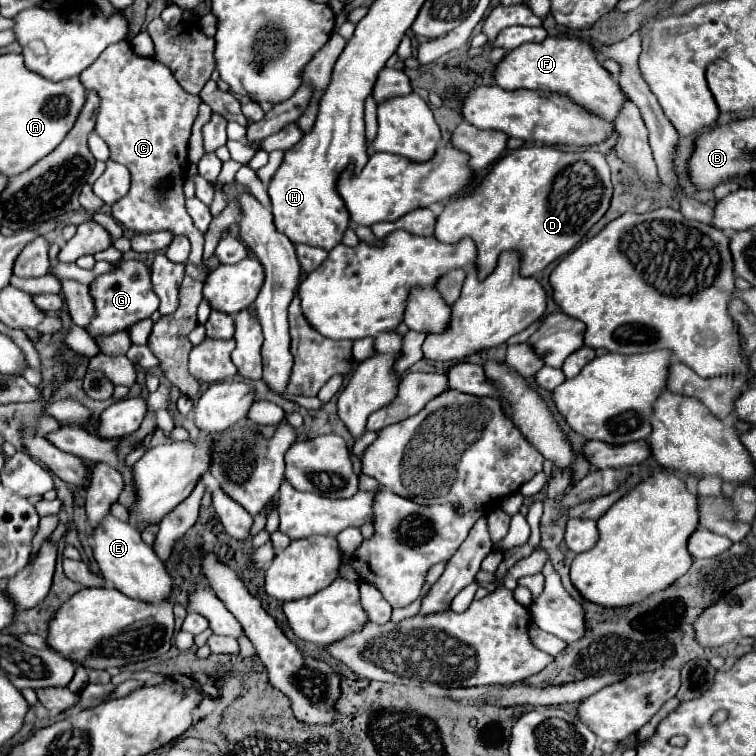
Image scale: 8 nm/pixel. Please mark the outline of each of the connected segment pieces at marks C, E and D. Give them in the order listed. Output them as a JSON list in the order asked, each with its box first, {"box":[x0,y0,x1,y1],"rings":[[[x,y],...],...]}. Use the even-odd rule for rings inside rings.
[{"box":[80,42,206,270],"rings":[[[116,42],[110,44],[94,64],[90,64],[82,74],[80,82],[86,90],[96,90],[102,104],[98,110],[96,120],[96,132],[98,136],[108,144],[110,148],[110,160],[126,166],[132,174],[132,186],[124,198],[112,204],[112,218],[122,224],[124,228],[132,230],[134,234],[148,234],[156,230],[172,230],[174,234],[184,234],[192,242],[192,250],[188,257],[188,263],[196,265],[200,270],[206,270],[206,264],[202,262],[202,246],[204,238],[202,232],[198,232],[192,224],[192,218],[186,212],[184,206],[184,172],[188,166],[188,140],[192,132],[192,124],[198,116],[200,96],[188,94],[172,76],[172,70],[152,58],[142,58],[134,54],[132,46],[128,42]],[[162,180],[172,180],[172,188],[164,194],[164,198],[158,198],[158,186]]]},{"box":[92,514,172,604],"rings":[[[112,514],[96,532],[92,532],[92,548],[94,548],[94,558],[100,566],[100,572],[106,582],[110,582],[116,590],[122,594],[134,598],[134,600],[144,600],[146,604],[160,604],[162,600],[170,600],[172,594],[172,576],[166,570],[166,564],[158,554],[144,544],[140,538],[140,532],[132,528],[128,522],[116,520]]]},{"box":[434,146,612,278],"rings":[[[522,146],[518,150],[508,152],[500,160],[496,160],[490,172],[478,182],[474,190],[468,194],[460,194],[450,200],[436,222],[434,236],[440,242],[454,244],[464,236],[470,236],[478,248],[478,276],[484,278],[496,266],[498,254],[504,250],[520,250],[522,268],[520,274],[534,276],[544,270],[556,258],[568,254],[576,244],[586,236],[586,232],[606,214],[612,198],[612,182],[610,168],[600,152],[582,150],[582,152],[562,152],[552,146]]]}]

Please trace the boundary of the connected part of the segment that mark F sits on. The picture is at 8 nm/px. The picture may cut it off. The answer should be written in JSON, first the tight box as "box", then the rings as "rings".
{"box":[496,36,626,124],"rings":[[[548,36],[538,44],[522,44],[520,48],[506,54],[506,58],[496,68],[496,84],[504,90],[542,90],[566,96],[580,108],[594,116],[614,124],[618,112],[626,102],[626,94],[620,84],[610,76],[610,72],[600,64],[596,48],[580,38],[552,38]]]}

